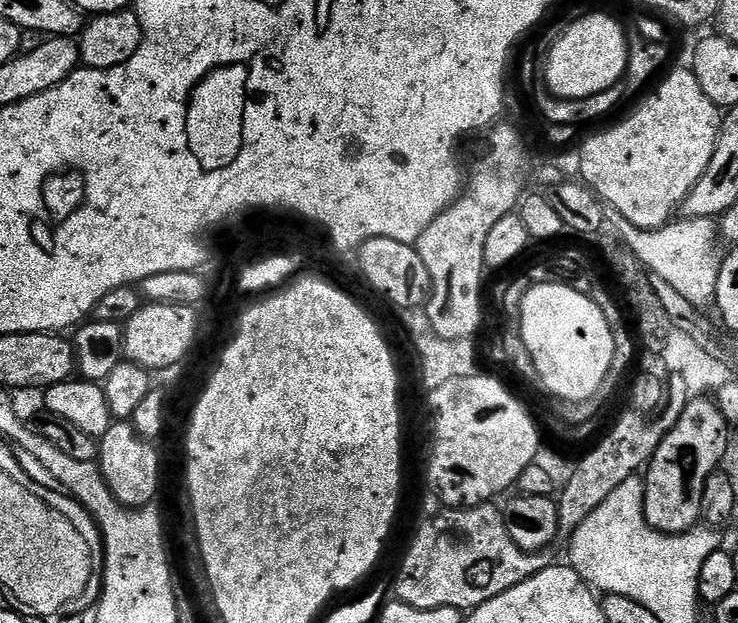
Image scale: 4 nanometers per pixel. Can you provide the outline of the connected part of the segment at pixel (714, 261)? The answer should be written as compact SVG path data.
M608 208L606 220L610 228L612 224L611 231L624 241L624 245L644 264L652 276L670 282L670 286L674 286L674 290L683 294L695 308L707 309L707 304L711 305L715 301L721 261L721 257L716 256L718 224L715 219L680 218L665 224L663 228L639 228L622 218L618 210Z

